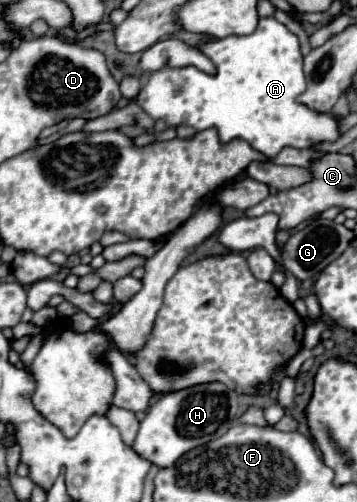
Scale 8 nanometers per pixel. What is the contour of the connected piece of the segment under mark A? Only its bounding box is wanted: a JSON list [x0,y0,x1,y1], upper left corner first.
[136,16,340,158]

